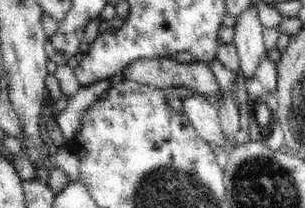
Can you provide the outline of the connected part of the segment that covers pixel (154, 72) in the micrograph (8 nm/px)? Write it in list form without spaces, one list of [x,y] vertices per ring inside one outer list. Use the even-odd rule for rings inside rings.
[[[168,56],[135,60],[120,72],[125,80],[137,81],[140,85],[152,85],[160,90],[186,87],[192,93],[204,96],[214,93],[218,101],[223,93],[208,65],[179,63]]]

